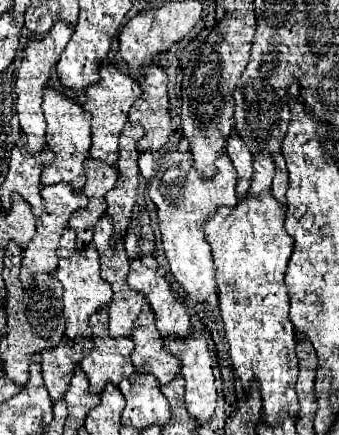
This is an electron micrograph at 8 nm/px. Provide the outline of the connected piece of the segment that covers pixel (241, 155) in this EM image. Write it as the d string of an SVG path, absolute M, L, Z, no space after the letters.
M233 134L227 140L227 154L237 170L237 196L243 200L249 194L251 178L253 178L253 156L249 156L249 148L241 144L241 138Z

